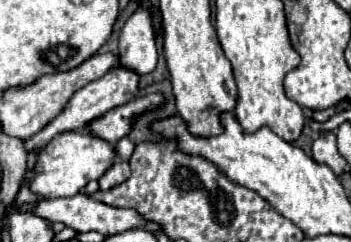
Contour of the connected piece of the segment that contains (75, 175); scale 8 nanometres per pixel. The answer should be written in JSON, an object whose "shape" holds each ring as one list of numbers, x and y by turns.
{"shape":[[62,132,46,148,38,152,34,176,30,180,30,190,40,198,60,198,74,196,84,190,90,180,98,180,114,162,114,148,100,138,88,136,86,132]]}

